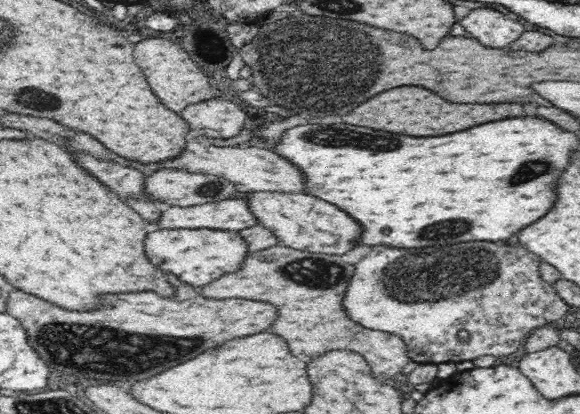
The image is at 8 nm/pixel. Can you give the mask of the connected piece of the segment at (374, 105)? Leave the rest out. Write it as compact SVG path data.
M405 86L405 88L397 88L397 90L387 90L385 94L377 94L375 98L357 106L357 110L343 116L343 122L373 128L373 130L383 130L383 132L391 132L391 134L429 138L429 136L445 136L445 134L469 130L469 128L485 124L485 122L519 118L519 116L525 116L525 112L519 104L481 104L481 106L479 104L461 104L461 106L453 106L429 90Z

